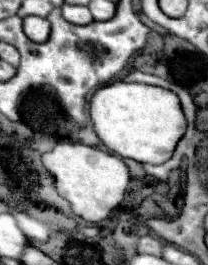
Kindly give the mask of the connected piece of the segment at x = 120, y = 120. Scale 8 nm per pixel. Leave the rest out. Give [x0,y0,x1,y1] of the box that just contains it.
[91,82,187,164]

